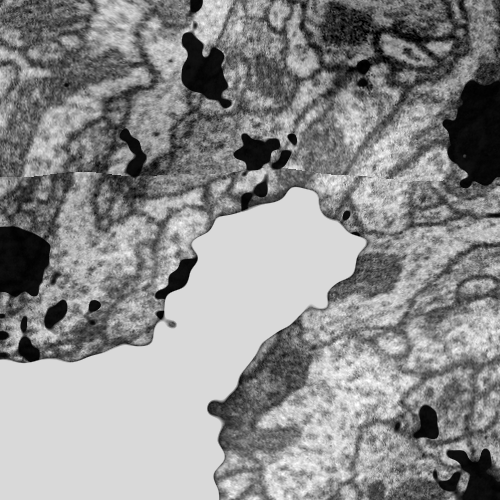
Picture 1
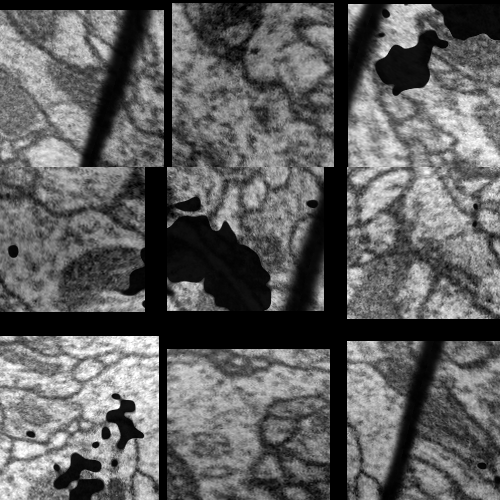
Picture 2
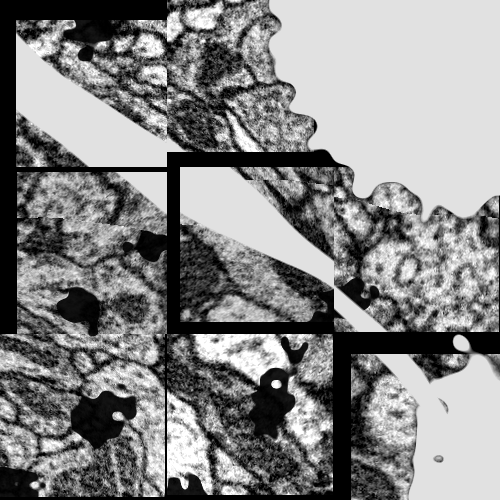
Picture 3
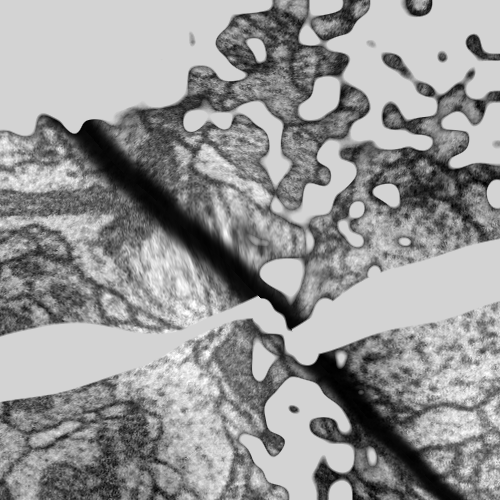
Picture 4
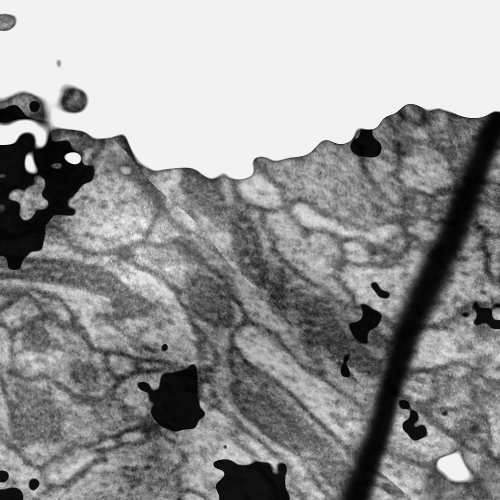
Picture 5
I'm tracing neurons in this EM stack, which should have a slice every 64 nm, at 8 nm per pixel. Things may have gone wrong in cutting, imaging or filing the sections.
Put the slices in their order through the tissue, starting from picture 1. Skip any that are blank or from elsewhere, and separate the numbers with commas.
1, 2, 3, 4, 5

